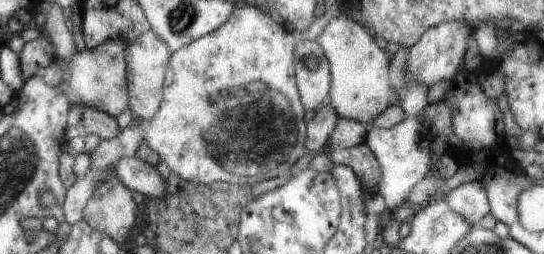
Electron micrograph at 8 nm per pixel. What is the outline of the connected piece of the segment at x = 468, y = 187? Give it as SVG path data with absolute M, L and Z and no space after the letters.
M478 181L460 184L442 198L457 216L470 225L477 225L488 213L486 192Z

